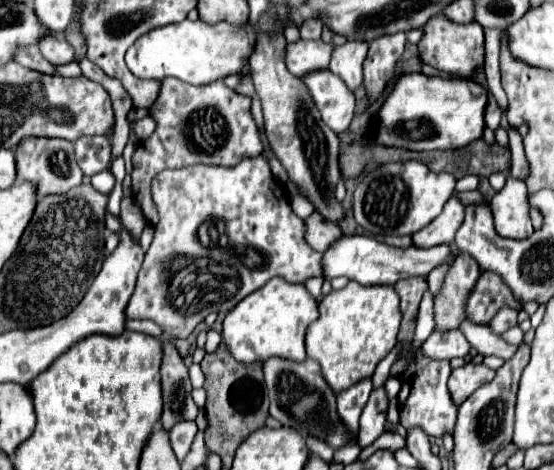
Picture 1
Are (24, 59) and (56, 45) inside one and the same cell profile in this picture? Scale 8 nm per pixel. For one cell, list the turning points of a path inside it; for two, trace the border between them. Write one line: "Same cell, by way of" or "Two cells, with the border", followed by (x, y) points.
Two cells, with the border (38, 46), (39, 50), (41, 51), (41, 54), (50, 63), (53, 63), (56, 67)

